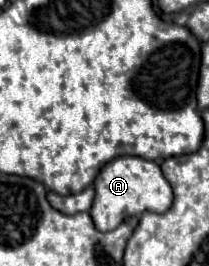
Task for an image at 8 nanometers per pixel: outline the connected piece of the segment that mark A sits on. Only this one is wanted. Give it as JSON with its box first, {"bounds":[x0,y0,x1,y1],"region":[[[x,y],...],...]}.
{"bounds":[89,157,173,231],"region":[[[117,157],[103,165],[99,175],[95,177],[95,201],[89,211],[97,231],[111,231],[127,217],[141,215],[143,211],[165,213],[173,203],[173,189],[169,181],[163,177],[161,167],[155,161],[147,161],[141,157]]]}

